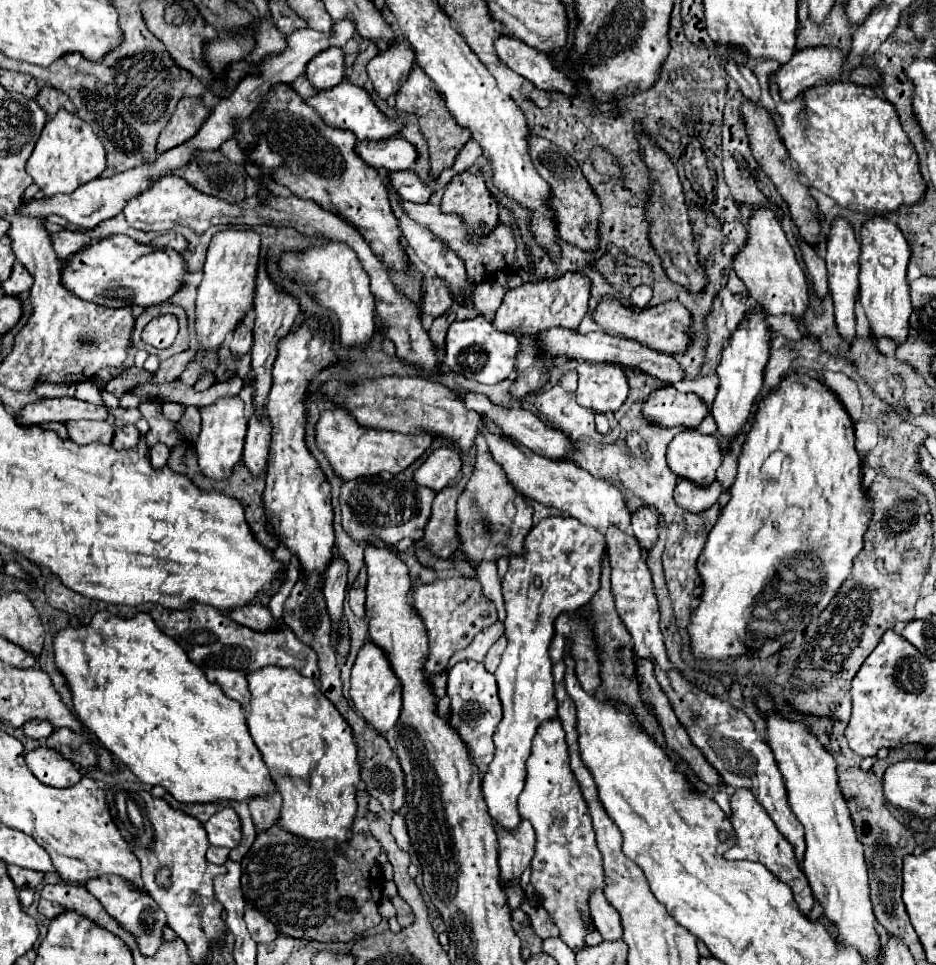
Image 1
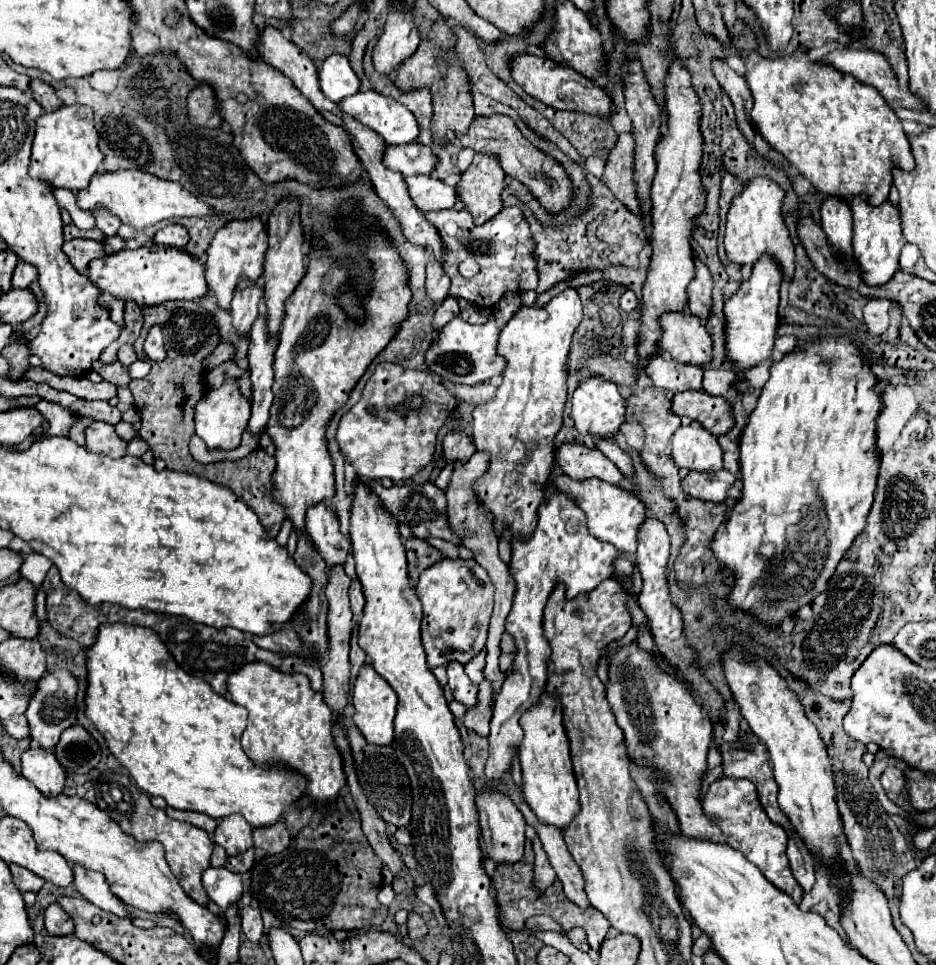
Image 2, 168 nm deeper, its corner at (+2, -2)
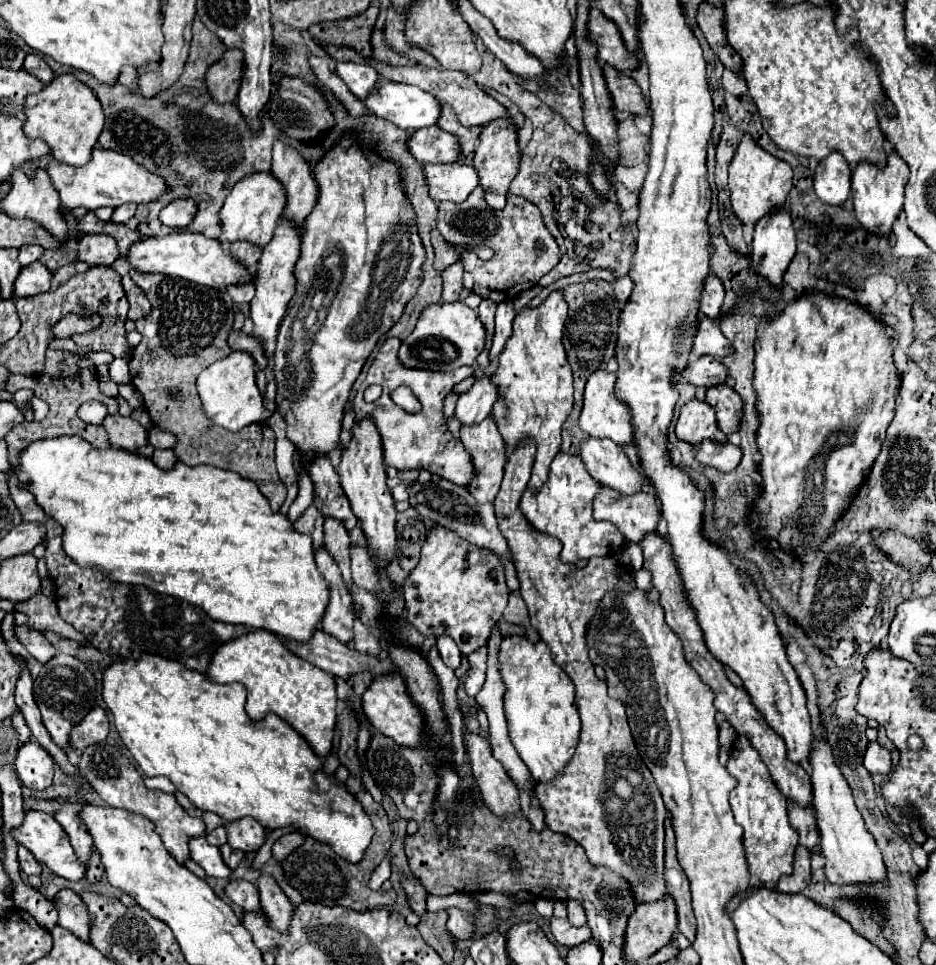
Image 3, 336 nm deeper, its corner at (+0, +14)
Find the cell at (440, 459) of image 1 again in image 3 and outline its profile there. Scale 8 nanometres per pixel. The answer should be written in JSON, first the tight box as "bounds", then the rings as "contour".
{"bounds":[454,378,498,426],"contour":[[[480,378],[468,392],[460,394],[454,418],[458,418],[464,426],[480,424],[490,414],[496,398],[498,392],[494,392],[494,384],[490,386],[490,378]]]}

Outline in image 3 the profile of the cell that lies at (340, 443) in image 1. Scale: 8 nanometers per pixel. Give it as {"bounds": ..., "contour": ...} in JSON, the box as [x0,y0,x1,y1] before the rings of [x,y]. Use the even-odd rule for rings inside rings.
{"bounds":[354,338,474,486],"contour":[[[386,338],[386,342],[380,346],[372,366],[368,368],[366,380],[358,388],[358,394],[354,398],[354,414],[356,414],[356,424],[362,422],[364,418],[372,418],[380,436],[382,436],[382,448],[384,448],[384,458],[386,466],[394,466],[398,470],[428,470],[432,474],[438,474],[454,484],[466,486],[470,482],[470,476],[474,476],[474,466],[470,464],[468,452],[462,448],[462,442],[456,440],[450,430],[444,426],[444,414],[442,414],[442,402],[446,394],[464,378],[472,374],[472,368],[456,368],[452,372],[432,372],[432,370],[422,370],[422,368],[406,368],[398,360],[398,348],[400,340],[398,338]],[[370,384],[380,384],[382,386],[382,396],[380,400],[366,404],[362,398],[362,392]],[[398,386],[408,386],[414,396],[420,400],[422,410],[418,414],[408,414],[400,406],[396,406],[390,398],[392,390]]]}

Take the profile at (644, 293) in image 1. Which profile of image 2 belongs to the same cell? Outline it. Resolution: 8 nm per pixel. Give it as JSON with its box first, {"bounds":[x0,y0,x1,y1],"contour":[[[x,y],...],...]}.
{"bounds":[620,290,638,312],"contour":[[[626,290],[626,292],[622,294],[622,298],[620,298],[620,308],[622,308],[624,312],[632,312],[636,306],[638,306],[636,294],[630,292],[630,290]]]}

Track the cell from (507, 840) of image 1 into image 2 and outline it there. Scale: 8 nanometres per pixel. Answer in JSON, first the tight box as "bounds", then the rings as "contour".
{"bounds":[476,784,526,864],"contour":[[[486,784],[476,794],[476,808],[478,808],[480,832],[482,832],[482,840],[484,840],[484,848],[486,848],[488,856],[496,864],[498,862],[510,862],[510,864],[514,864],[516,860],[520,860],[522,854],[524,854],[526,820],[524,820],[522,812],[516,808],[516,804],[510,800],[510,796],[504,794],[502,790],[492,788],[492,786]]]}

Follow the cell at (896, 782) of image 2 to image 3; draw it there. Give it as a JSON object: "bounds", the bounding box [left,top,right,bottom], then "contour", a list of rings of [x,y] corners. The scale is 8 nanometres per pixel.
{"bounds":[864,742,892,776],"contour":[[[870,742],[866,748],[866,754],[864,754],[864,766],[872,774],[886,776],[892,772],[892,756],[886,748],[878,746],[878,742]]]}

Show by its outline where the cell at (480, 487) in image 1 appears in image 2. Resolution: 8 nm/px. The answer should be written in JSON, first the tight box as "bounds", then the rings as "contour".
{"bounds":[474,288,582,538],"contour":[[[574,288],[564,290],[546,308],[522,306],[504,326],[498,352],[506,358],[502,384],[488,404],[478,404],[474,416],[476,450],[490,452],[488,472],[476,480],[474,492],[494,516],[496,532],[508,524],[514,538],[528,538],[536,528],[538,506],[554,466],[554,438],[562,426],[568,394],[568,352],[574,330],[582,320],[582,304]]]}

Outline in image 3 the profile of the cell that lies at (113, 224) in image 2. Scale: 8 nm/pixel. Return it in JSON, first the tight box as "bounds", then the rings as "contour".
{"bounds":[112,204,136,224],"contour":[[[122,204],[118,208],[114,208],[114,214],[112,214],[112,222],[116,224],[124,224],[128,222],[136,212],[136,204]]]}

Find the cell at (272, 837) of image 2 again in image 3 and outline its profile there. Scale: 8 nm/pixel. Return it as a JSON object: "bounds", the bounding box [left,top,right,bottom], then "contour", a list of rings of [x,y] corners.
{"bounds":[272,832,304,862],"contour":[[[288,832],[284,836],[280,836],[276,842],[274,842],[274,848],[272,848],[272,856],[280,862],[282,856],[288,856],[294,848],[298,848],[298,844],[302,844],[304,836],[300,832]]]}

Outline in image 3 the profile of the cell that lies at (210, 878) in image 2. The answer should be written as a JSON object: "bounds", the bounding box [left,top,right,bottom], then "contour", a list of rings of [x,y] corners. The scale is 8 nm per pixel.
{"bounds":[190,836,232,878],"contour":[[[204,836],[190,840],[190,856],[194,862],[198,862],[206,870],[208,876],[214,876],[214,878],[232,876],[232,870],[224,864],[220,850],[216,846],[210,846]]]}

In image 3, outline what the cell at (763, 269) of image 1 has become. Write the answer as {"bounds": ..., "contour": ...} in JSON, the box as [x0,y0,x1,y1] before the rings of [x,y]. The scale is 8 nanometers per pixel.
{"bounds":[728,136,792,224],"contour":[[[744,136],[736,150],[734,162],[730,164],[728,186],[730,186],[730,204],[734,216],[742,224],[748,222],[756,224],[762,216],[786,206],[788,194],[792,190],[792,168],[788,162],[778,160],[766,150],[762,150],[750,136]]]}

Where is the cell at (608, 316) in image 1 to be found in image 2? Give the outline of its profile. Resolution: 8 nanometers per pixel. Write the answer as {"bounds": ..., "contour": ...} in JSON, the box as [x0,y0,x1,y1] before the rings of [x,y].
{"bounds":[660,312,712,364],"contour":[[[668,312],[660,316],[662,338],[660,352],[680,364],[708,364],[712,360],[712,338],[704,322],[684,312]]]}

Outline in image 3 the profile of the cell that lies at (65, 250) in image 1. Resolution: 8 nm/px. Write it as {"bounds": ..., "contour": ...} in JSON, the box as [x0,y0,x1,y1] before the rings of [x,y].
{"bounds":[78,234,120,266],"contour":[[[82,234],[78,236],[78,260],[84,260],[92,266],[104,264],[112,266],[112,262],[120,256],[116,242],[106,234]]]}

